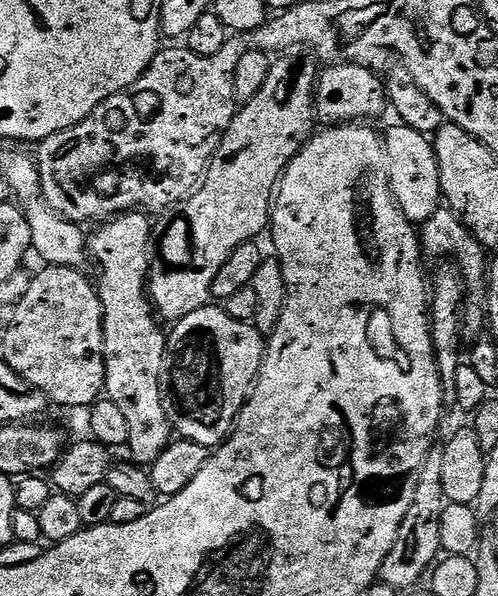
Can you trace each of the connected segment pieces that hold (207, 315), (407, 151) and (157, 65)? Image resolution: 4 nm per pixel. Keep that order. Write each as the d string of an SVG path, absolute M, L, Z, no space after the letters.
M220 306L194 310L194 314L186 314L186 318L175 321L173 328L176 329L167 333L168 353L164 355L160 375L162 406L166 410L169 422L172 423L173 433L179 439L198 442L198 446L215 450L228 439L237 416L244 409L244 403L256 386L256 378L264 364L265 337L261 336L252 324L243 324L230 318L230 314L226 314Z
M397 123L395 127L386 132L388 181L402 214L406 214L411 224L422 226L442 207L438 158L429 137L401 123Z
M233 35L213 56L199 56L186 46L165 47L157 52L138 82L125 92L106 98L106 102L99 104L82 122L70 126L70 130L39 141L36 164L40 168L44 197L53 210L75 224L88 226L91 220L104 222L121 212L143 210L159 214L187 200L203 181L220 137L236 117L234 70L238 70L242 54L250 50L248 40L247 35Z

